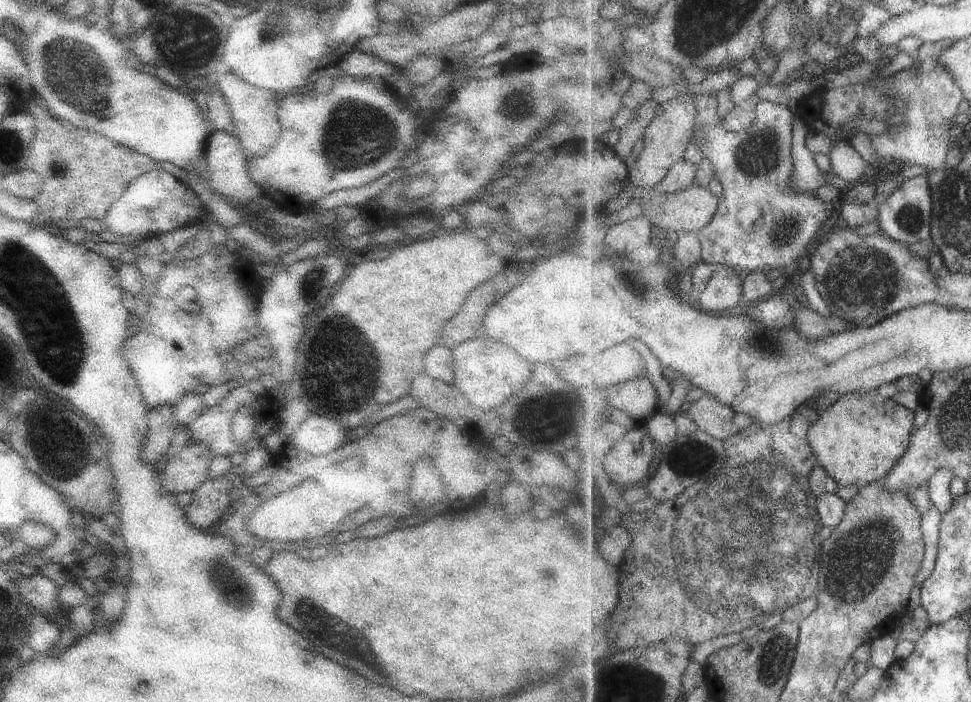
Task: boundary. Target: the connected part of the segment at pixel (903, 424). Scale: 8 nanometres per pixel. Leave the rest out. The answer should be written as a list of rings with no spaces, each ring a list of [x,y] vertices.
[[[877,392],[848,393],[826,408],[820,420],[812,425],[809,441],[818,455],[819,464],[841,487],[866,487],[882,482],[909,451],[915,433],[916,412]]]

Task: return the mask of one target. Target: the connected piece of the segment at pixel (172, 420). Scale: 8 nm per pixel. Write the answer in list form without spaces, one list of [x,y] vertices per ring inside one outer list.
[[[160,405],[147,412],[149,431],[147,445],[143,449],[143,459],[156,464],[166,456],[172,446],[172,438],[177,428],[175,410],[170,405]]]

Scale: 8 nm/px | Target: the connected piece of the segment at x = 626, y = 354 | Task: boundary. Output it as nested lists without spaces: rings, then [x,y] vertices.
[[[620,343],[620,346],[606,350],[604,354],[600,354],[598,362],[600,362],[598,368],[600,386],[616,386],[630,379],[638,379],[646,372],[642,354],[628,344]]]

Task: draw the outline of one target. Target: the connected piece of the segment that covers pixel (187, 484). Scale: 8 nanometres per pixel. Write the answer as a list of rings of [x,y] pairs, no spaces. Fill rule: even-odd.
[[[200,441],[186,445],[167,463],[161,474],[163,490],[176,495],[194,492],[206,479],[215,455]]]

